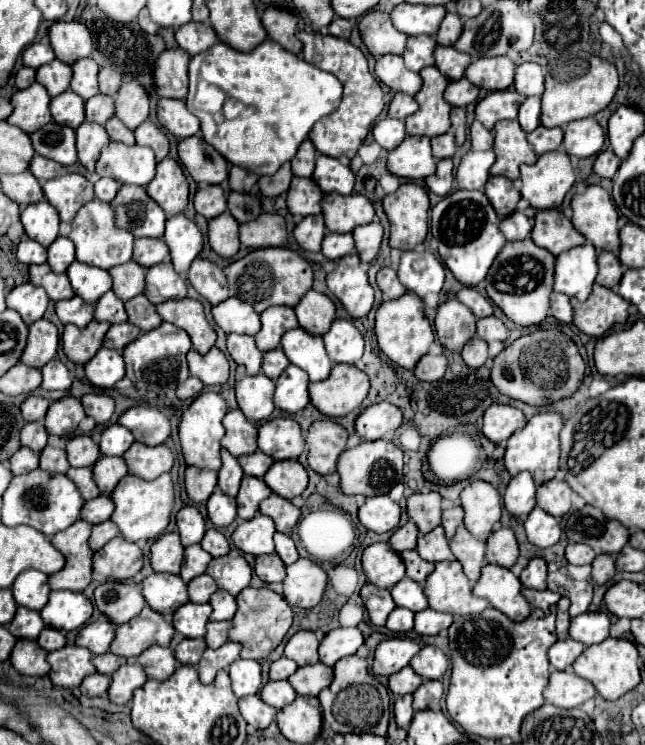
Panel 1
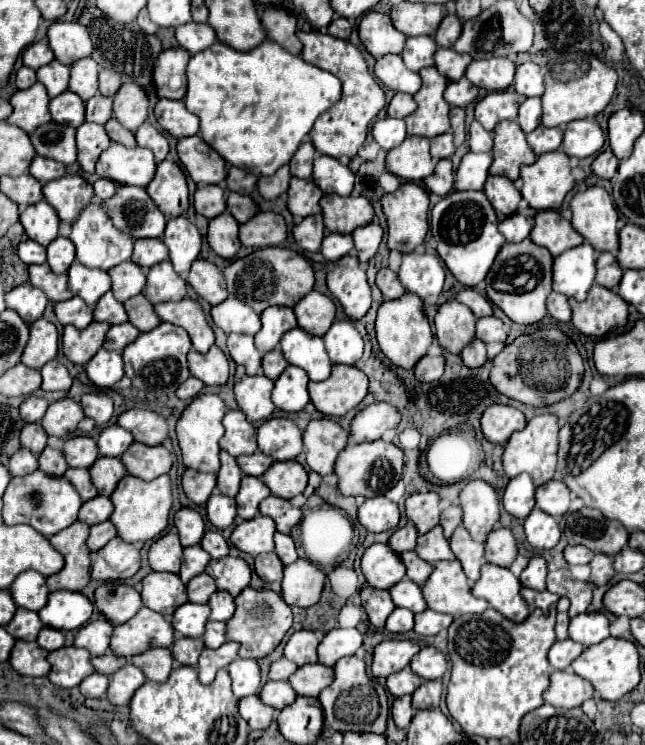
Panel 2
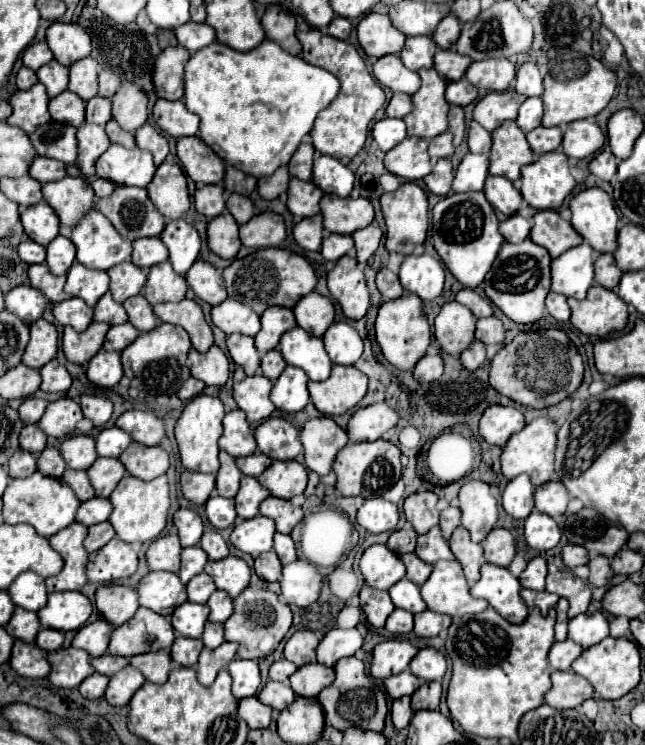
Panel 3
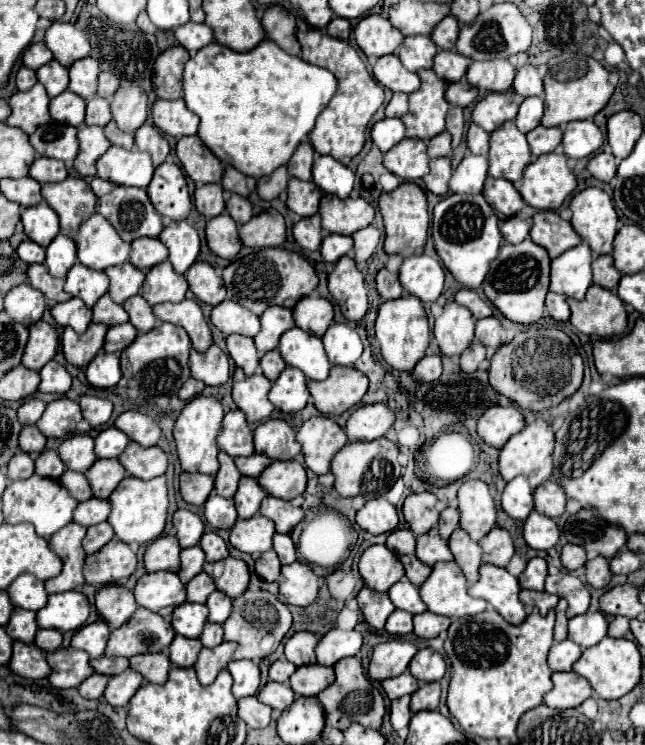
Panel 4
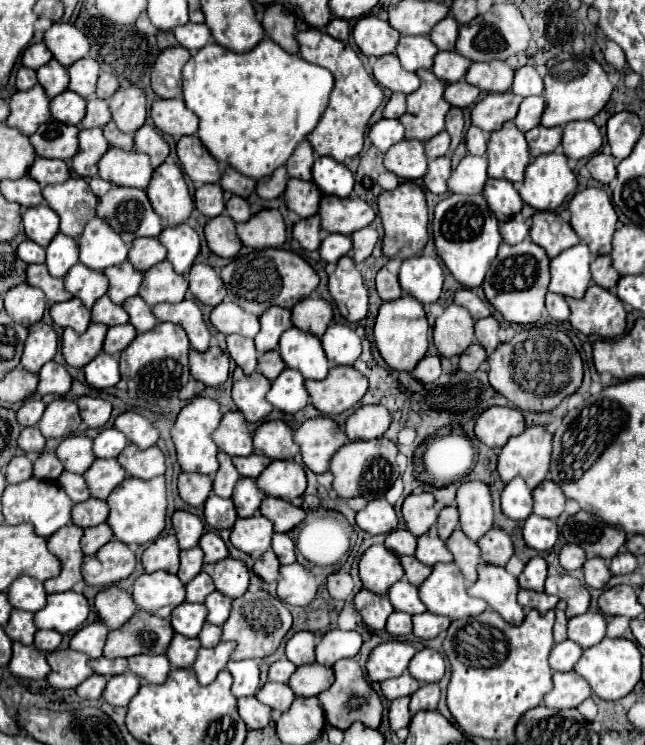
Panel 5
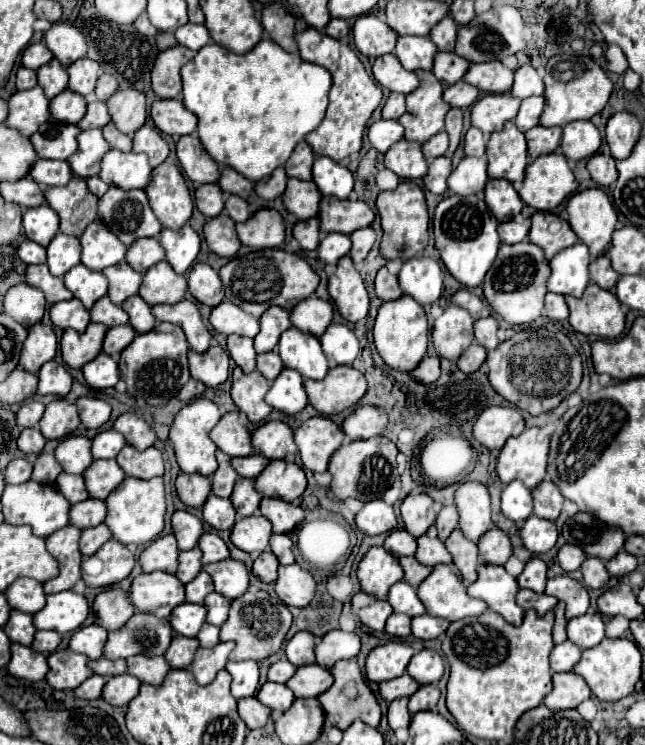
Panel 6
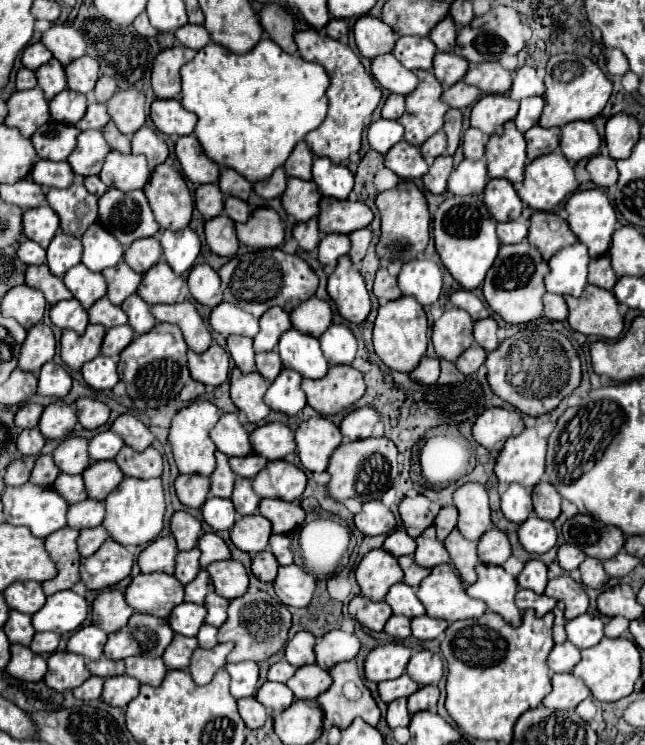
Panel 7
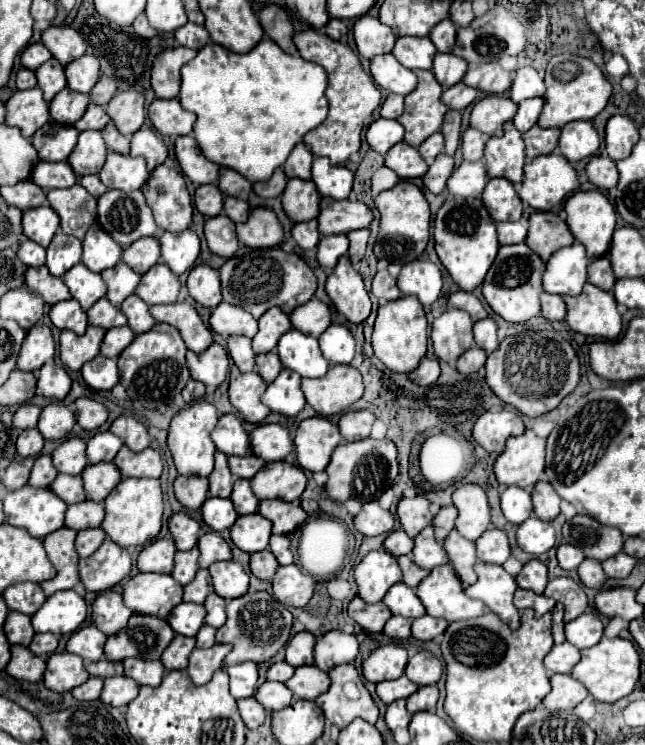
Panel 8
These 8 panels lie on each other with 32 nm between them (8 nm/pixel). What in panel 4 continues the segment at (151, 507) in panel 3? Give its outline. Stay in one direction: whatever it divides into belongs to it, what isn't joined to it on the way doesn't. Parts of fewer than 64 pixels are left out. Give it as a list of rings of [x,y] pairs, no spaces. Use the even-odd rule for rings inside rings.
[[[126,476],[116,490],[110,494],[108,498],[112,512],[108,516],[108,524],[114,528],[114,534],[118,540],[126,542],[126,544],[146,544],[156,540],[166,524],[166,510],[168,510],[168,488],[166,488],[166,476],[158,476],[152,478],[148,482],[134,478],[134,476]]]

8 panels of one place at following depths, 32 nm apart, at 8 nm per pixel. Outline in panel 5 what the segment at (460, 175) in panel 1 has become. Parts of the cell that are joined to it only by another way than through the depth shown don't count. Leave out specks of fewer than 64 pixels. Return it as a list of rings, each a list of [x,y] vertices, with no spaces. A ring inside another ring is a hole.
[[[464,156],[448,178],[448,190],[456,194],[480,194],[488,176],[486,156]]]

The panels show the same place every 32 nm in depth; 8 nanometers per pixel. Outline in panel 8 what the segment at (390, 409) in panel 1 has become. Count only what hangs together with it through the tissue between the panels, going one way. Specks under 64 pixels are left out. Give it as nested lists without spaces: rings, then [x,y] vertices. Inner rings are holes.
[[[356,410],[356,412],[346,412],[338,420],[338,428],[344,440],[362,440],[370,436],[370,428],[374,424],[374,414],[368,410]]]

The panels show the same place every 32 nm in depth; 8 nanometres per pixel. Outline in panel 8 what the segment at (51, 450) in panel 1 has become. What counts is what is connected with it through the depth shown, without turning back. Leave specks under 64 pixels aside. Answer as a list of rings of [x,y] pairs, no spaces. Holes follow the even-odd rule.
[[[40,454],[36,458],[36,462],[34,462],[34,466],[32,466],[28,484],[30,486],[50,486],[56,476],[58,476],[58,472],[52,466],[52,458],[46,456],[46,454]]]

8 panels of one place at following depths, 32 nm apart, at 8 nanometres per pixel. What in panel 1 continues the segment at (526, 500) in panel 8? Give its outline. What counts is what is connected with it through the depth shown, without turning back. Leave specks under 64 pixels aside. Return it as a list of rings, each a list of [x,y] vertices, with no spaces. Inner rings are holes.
[[[520,472],[514,476],[504,492],[504,508],[512,516],[526,516],[536,506],[536,484],[532,474]]]

